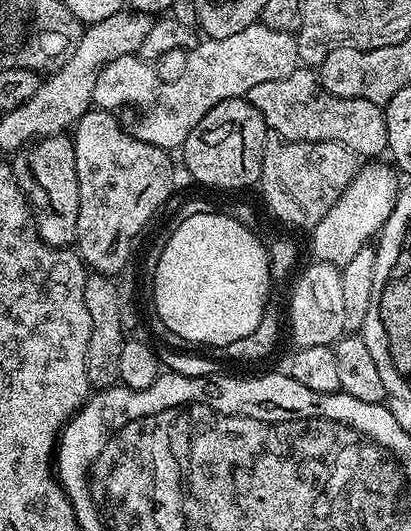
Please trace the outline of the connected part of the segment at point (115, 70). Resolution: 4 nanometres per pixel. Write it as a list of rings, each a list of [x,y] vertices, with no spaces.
[[[262,24],[246,27],[246,31],[238,31],[234,35],[226,35],[226,39],[204,39],[193,49],[187,50],[184,70],[173,81],[163,81],[156,77],[155,64],[143,61],[139,55],[131,53],[122,55],[122,59],[108,61],[102,67],[94,85],[91,104],[98,109],[106,109],[109,113],[122,115],[127,128],[138,139],[150,143],[159,149],[179,150],[185,139],[202,123],[202,115],[206,115],[218,103],[235,97],[247,98],[250,87],[258,83],[270,83],[270,79],[286,79],[301,64],[298,47],[293,34],[286,31],[274,31]]]

